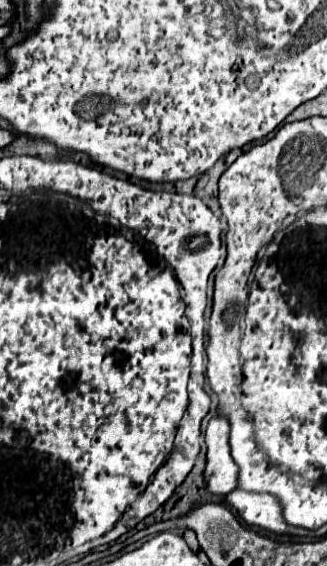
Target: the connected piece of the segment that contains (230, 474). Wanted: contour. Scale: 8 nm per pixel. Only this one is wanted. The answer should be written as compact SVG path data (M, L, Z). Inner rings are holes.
M212 417L206 429L206 469L204 481L206 489L214 495L226 495L236 489L238 467L232 461L228 445L228 421L224 417Z

